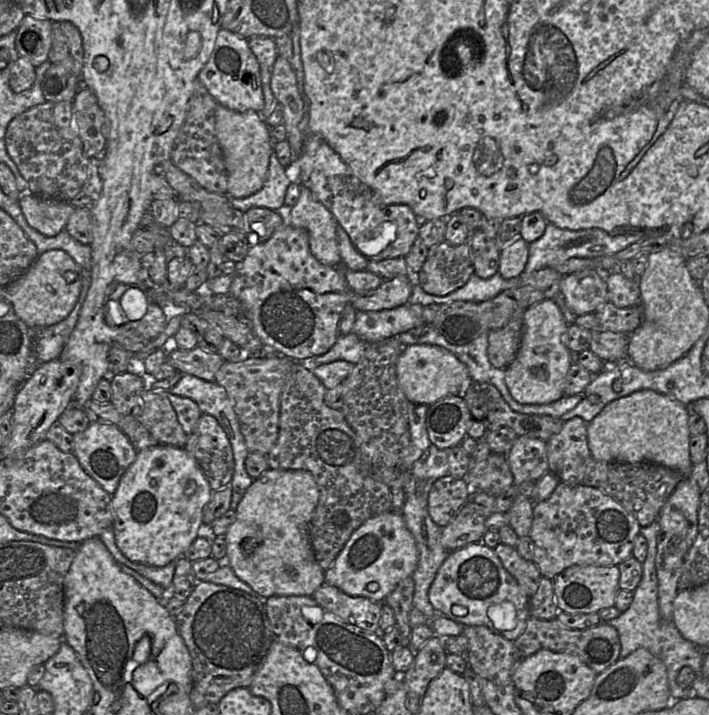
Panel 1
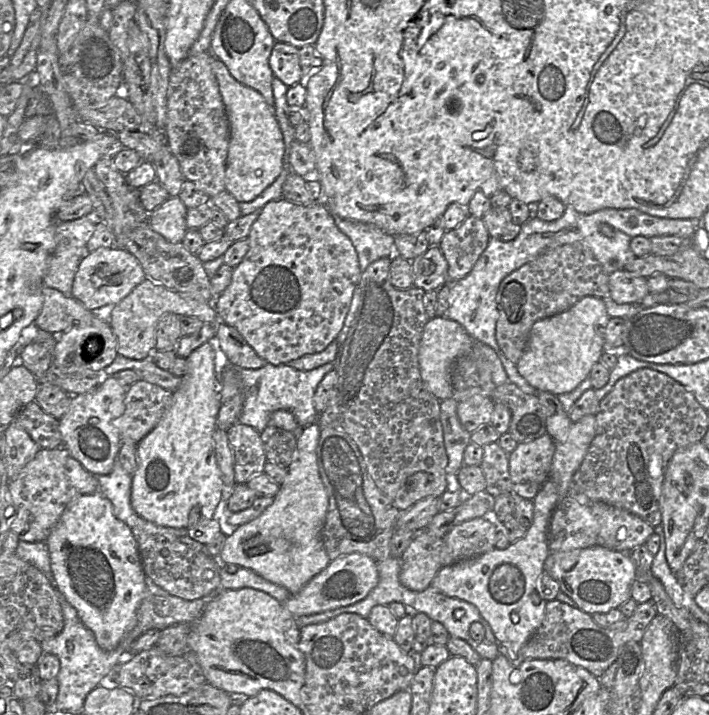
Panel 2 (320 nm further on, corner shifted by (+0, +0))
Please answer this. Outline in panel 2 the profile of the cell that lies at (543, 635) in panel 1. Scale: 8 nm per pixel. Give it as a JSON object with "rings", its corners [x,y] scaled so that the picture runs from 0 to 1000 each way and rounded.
{"rings":[[[783,838],[772,841],[763,874],[735,903],[728,922],[721,920],[722,913],[726,912],[722,908],[722,899],[701,898],[702,909],[726,934],[731,934],[738,924],[748,922],[795,922],[828,936],[845,950],[870,922],[882,899],[887,897],[903,899],[914,874],[927,859],[925,845],[917,838],[900,843],[893,859],[882,869],[870,870],[860,877],[849,877],[836,867],[831,857]]]}

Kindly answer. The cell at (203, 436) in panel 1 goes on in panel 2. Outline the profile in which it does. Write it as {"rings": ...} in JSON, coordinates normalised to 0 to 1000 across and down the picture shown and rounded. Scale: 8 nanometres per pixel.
{"rings":[[[333,592],[320,601],[330,636],[331,676],[346,677],[367,662],[372,662],[377,643],[368,606],[351,594]]]}

